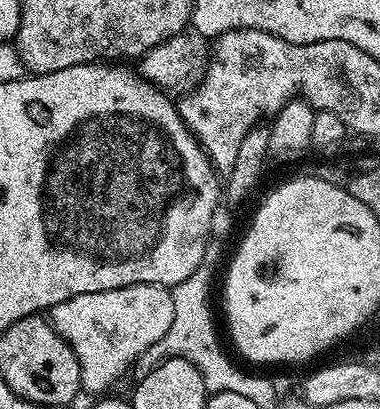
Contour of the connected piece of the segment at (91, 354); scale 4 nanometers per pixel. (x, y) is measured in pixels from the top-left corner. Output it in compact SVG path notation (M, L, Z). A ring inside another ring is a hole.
M134 283L112 291L73 295L69 301L61 301L56 307L50 308L49 322L77 357L81 369L79 382L82 390L107 393L122 375L126 376L130 372L131 364L135 362L136 357L145 353L149 345L165 337L169 325L173 325L173 297L168 288L158 287L155 283Z

